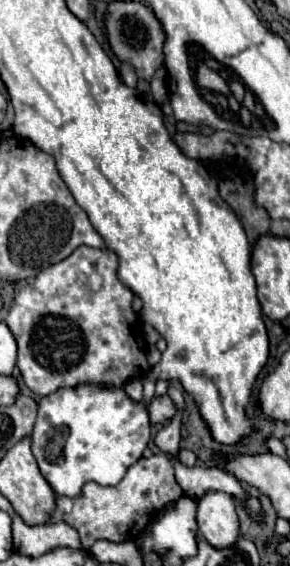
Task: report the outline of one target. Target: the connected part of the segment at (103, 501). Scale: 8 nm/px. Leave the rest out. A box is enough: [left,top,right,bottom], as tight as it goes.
[51,454,183,550]

